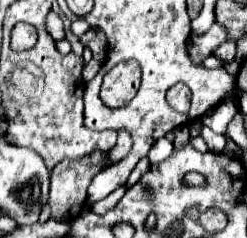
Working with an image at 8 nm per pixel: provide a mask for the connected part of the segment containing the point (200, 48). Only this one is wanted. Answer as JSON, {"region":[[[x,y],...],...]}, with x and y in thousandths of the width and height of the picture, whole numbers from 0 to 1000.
{"region":[[[870,97],[838,139],[822,139],[822,147],[781,147],[781,155],[773,155],[765,197],[757,197],[765,239],[781,248],[789,273],[822,282],[822,256],[830,256],[846,231],[862,231],[862,214],[870,214],[895,181],[911,181],[919,164],[927,164],[927,139],[911,130],[911,113],[895,113],[887,97]]]}

